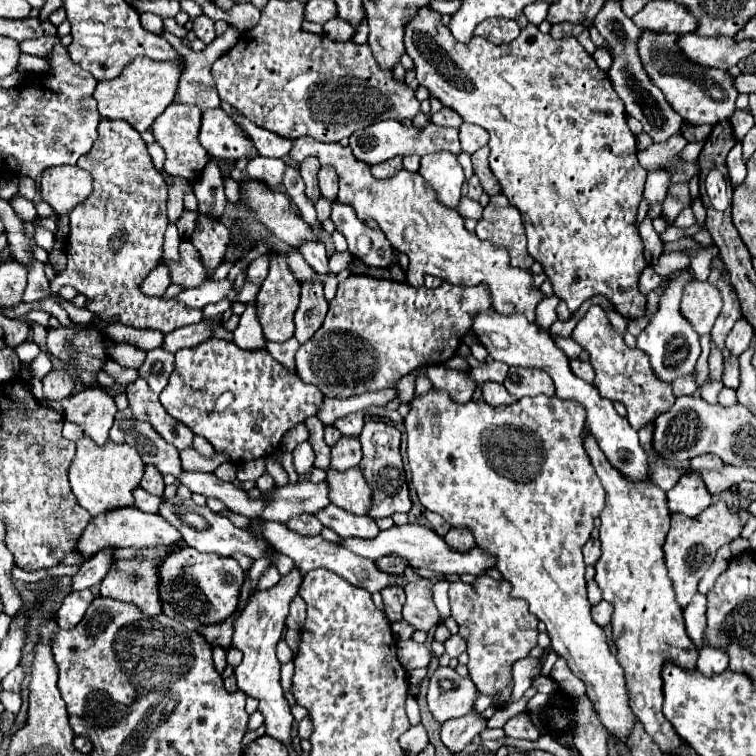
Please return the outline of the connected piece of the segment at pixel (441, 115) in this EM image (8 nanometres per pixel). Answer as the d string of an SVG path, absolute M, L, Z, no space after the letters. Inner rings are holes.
M442 107L438 113L430 115L430 121L440 127L454 127L454 129L462 125L462 117L454 109L448 109L448 107Z

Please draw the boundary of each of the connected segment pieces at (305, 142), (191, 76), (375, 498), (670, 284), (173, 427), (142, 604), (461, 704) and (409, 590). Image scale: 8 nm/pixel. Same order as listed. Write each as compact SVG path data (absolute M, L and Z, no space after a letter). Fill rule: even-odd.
M310 137L292 139L292 151L288 155L294 163L300 163L300 151L312 151L312 157L318 157L320 165L334 167L340 177L340 201L348 199L346 205L354 207L360 221L378 221L392 247L410 257L410 285L422 285L426 273L454 285L488 283L492 305L496 311L516 311L526 317L534 317L534 309L540 303L542 293L532 287L530 271L512 267L510 257L504 249L498 249L490 241L482 241L476 233L470 233L464 227L464 219L460 217L460 213L454 209L446 209L446 205L436 199L436 193L426 187L426 181L420 173L402 169L398 175L382 181L370 173L370 165L354 157L350 147L344 147L340 143L320 143Z
M230 27L224 35L216 37L216 39L214 39L204 51L200 51L200 53L192 51L188 45L184 45L178 37L174 37L174 35L168 33L168 31L162 31L162 37L168 39L168 43L172 43L174 49L186 59L186 69L184 69L184 73L182 73L182 77L180 77L178 93L176 93L178 103L182 103L182 105L198 105L200 111L220 107L220 99L218 99L218 91L216 91L216 85L214 85L214 79L212 79L212 75L210 75L210 67L212 67L212 63L214 63L222 53L226 53L228 49L232 49L232 47L236 45L236 41L238 41L238 33Z
M368 421L360 433L360 443L362 443L362 455L364 459L360 461L360 471L368 485L372 487L372 509L370 517L390 517L392 513L406 513L410 511L412 503L408 497L408 485L406 485L406 475L402 471L402 455L400 455L400 439L402 433L384 421Z
M690 267L678 269L672 279L666 279L666 283L662 285L658 311L652 315L648 327L638 335L638 349L650 355L654 373L668 383L672 383L676 377L692 373L696 359L700 357L700 337L698 333L694 333L694 327L690 325L690 321L686 321L686 317L682 317L680 313L682 289L690 279L694 279L694 271Z
M144 379L130 383L126 387L126 395L128 395L130 409L132 409L136 419L150 423L178 451L192 447L194 433L164 409L158 395L150 391L150 387Z
M124 559L110 567L110 573L100 583L100 595L126 601L148 613L150 617L162 613L158 597L158 561Z
M438 667L430 677L428 707L438 723L466 715L474 707L476 697L476 685L450 667Z
M416 581L414 585L406 585L406 603L404 603L404 621L420 631L428 631L440 623L438 609L432 601L430 587L434 581Z

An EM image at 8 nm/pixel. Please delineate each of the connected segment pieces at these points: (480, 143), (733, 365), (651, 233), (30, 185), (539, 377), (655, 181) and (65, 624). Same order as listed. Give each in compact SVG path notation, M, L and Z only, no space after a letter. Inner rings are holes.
M464 123L460 127L460 145L462 149L472 155L474 151L478 151L480 147L484 147L488 143L488 133L482 131L478 125L470 125L470 123Z
M730 357L730 361L724 363L722 383L726 387L738 387L738 359L736 357Z
M644 219L640 223L640 237L644 241L644 257L648 265L654 265L656 259L662 255L662 239L658 237L658 233L652 227L652 219Z
M20 177L20 187L18 187L18 191L26 197L26 199L34 199L36 197L36 187L34 187L34 179L30 179L30 177Z
M510 367L508 377L504 381L504 387L516 397L522 399L526 395L554 395L554 383L550 381L550 375L536 369L520 369Z
M666 169L648 173L646 191L644 191L644 199L648 201L648 205L656 205L656 203L662 205L664 199L666 199L668 187L670 187L670 177L668 177L668 171Z
M90 589L80 591L80 593L70 593L62 601L62 607L56 611L58 627L60 629L74 629L78 625L78 621L82 621L84 613L92 601L94 601L94 593Z

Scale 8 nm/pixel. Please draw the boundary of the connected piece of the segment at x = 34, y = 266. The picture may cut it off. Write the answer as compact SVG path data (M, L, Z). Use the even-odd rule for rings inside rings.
M32 257L30 267L28 267L28 287L24 291L24 303L42 301L48 297L54 301L60 301L60 295L50 295L50 283L44 275L44 263Z

